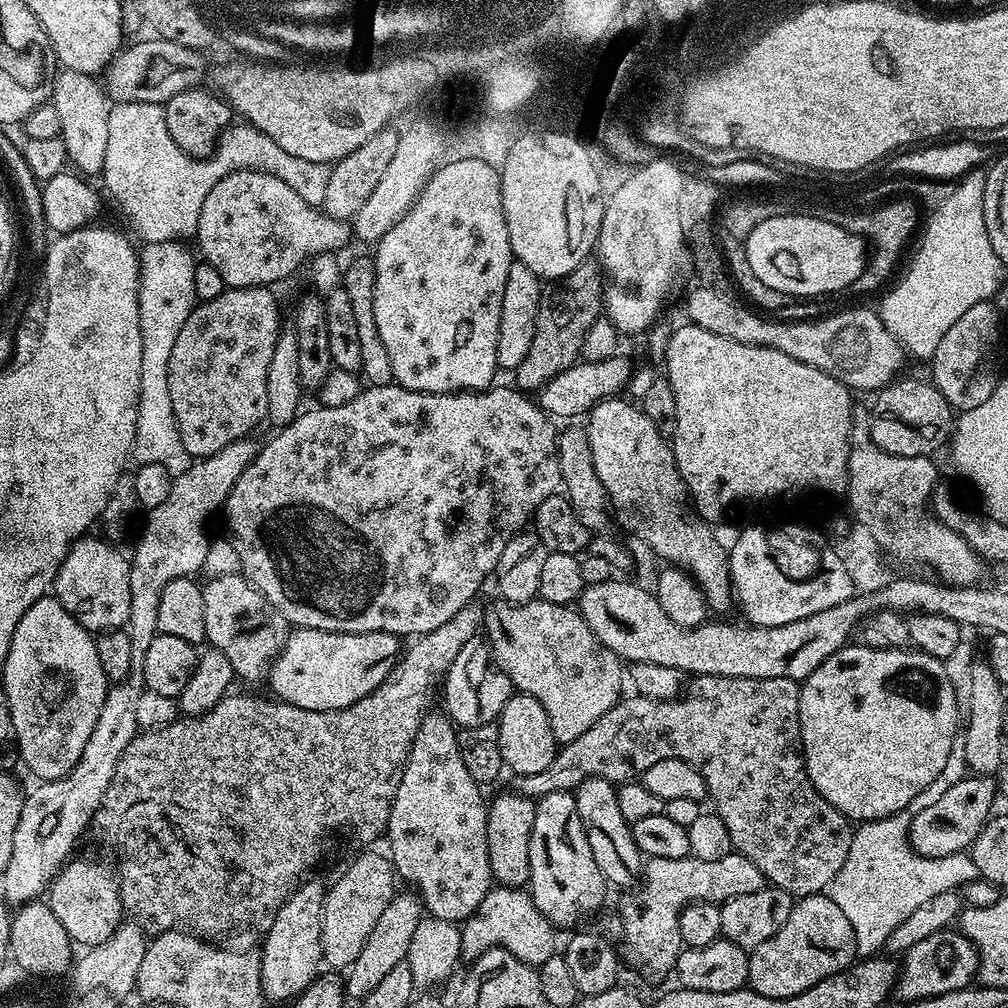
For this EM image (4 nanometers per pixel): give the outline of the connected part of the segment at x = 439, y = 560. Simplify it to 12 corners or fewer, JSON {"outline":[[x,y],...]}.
{"outline":[[365,387],[226,501],[296,628],[425,636],[561,487],[523,391]]}

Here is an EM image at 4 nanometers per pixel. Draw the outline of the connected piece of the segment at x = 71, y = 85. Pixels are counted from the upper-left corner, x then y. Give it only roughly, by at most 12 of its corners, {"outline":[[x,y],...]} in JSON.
{"outline":[[84,72],[53,77],[69,163],[99,175],[108,147],[107,95]]}

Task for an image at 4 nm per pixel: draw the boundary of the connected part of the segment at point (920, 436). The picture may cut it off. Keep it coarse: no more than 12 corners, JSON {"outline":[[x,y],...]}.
{"outline":[[935,384],[875,393],[872,437],[895,456],[949,443],[954,410]]}

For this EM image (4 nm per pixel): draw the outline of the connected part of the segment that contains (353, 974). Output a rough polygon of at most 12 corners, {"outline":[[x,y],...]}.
{"outline":[[400,890],[346,969],[356,1002],[407,961],[422,917],[415,891]]}

